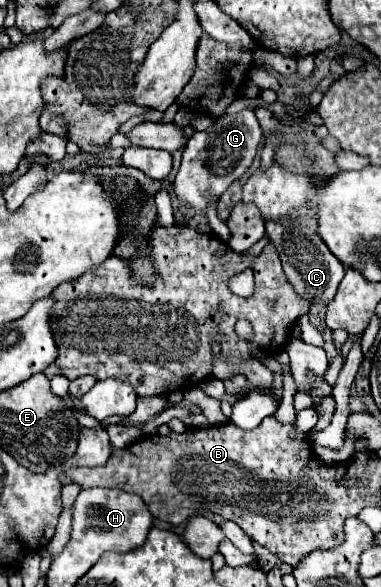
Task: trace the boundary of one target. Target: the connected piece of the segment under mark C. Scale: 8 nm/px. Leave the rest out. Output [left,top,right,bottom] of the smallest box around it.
[265,214,345,306]

